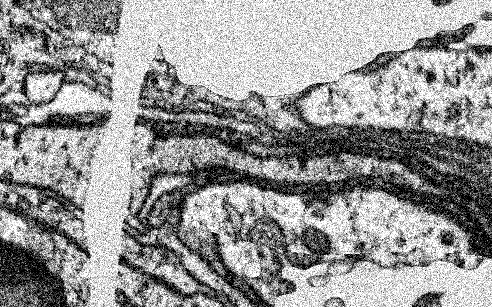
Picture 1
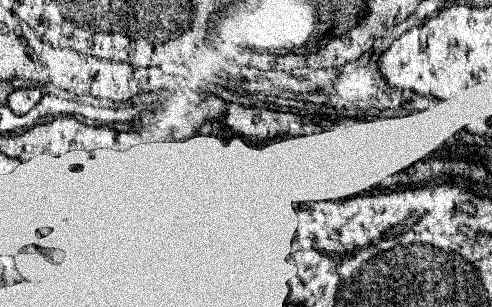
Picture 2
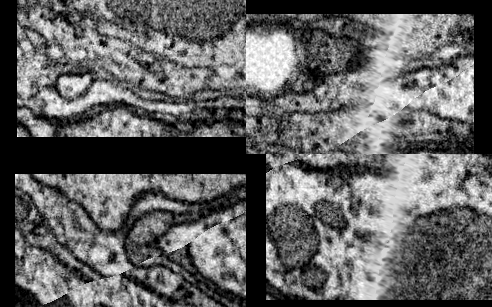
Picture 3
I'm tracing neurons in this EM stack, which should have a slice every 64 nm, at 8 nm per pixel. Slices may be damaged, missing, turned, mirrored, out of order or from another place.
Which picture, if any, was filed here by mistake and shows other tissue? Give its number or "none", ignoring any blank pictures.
none

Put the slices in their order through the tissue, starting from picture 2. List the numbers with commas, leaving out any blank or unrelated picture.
2, 3, 1

